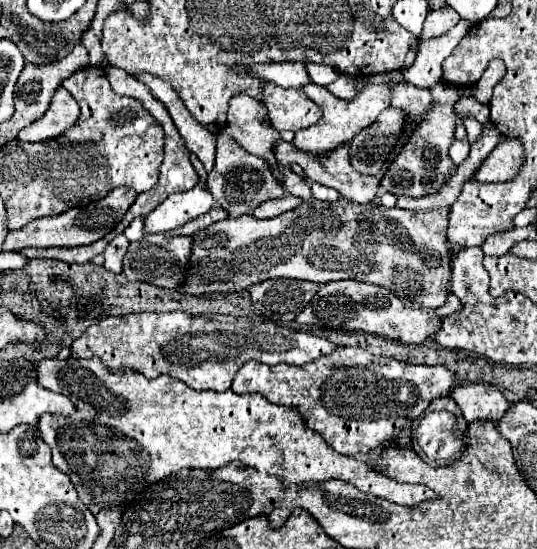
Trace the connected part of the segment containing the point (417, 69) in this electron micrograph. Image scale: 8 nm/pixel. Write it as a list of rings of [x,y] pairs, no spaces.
[[[460,20],[458,26],[454,26],[444,36],[438,36],[432,40],[420,40],[416,60],[408,70],[402,72],[402,76],[408,82],[422,88],[432,88],[434,84],[438,84],[442,78],[442,62],[458,46],[458,42],[464,38],[468,28],[470,28],[470,22]]]

